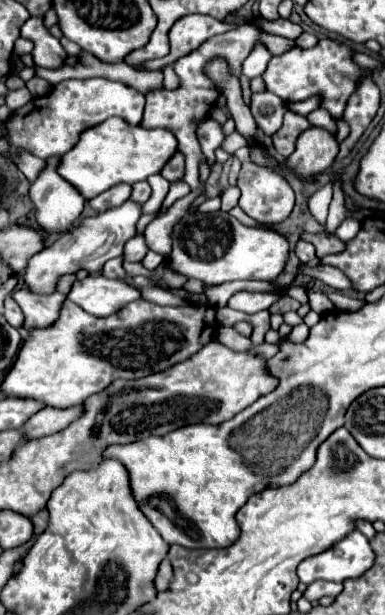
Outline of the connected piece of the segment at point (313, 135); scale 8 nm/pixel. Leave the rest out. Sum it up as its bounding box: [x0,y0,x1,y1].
[288,128,338,180]

